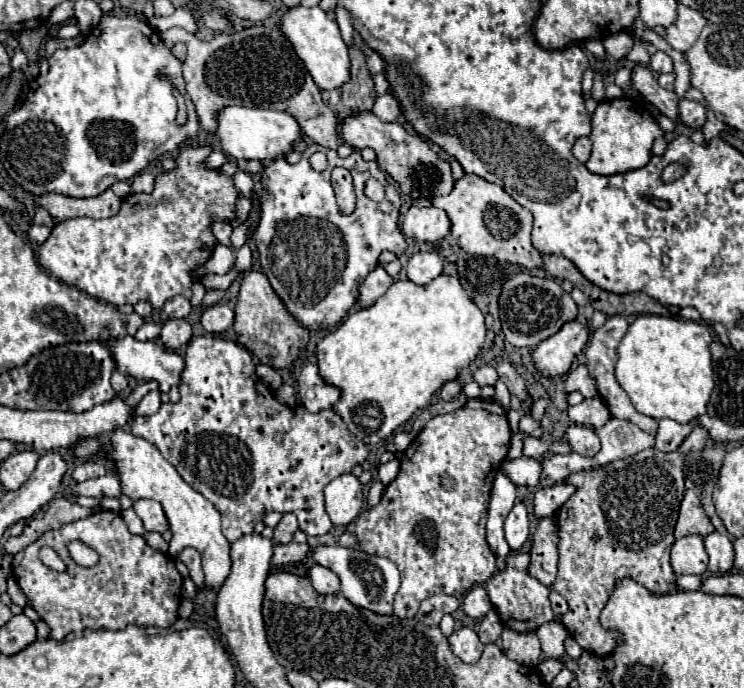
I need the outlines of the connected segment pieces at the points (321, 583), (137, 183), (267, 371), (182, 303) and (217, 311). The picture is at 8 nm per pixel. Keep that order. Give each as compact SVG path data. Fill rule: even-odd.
M312 564L308 576L318 594L338 594L340 592L340 580L332 570L320 564Z
M142 172L136 178L132 178L132 190L134 192L150 192L150 188L154 188L154 176L152 174Z
M259 363L256 365L256 374L271 390L278 390L283 384L283 379L279 373L265 364Z
M174 296L174 300L168 300L164 304L164 308L162 308L162 312L164 312L164 316L168 320L170 318L182 320L182 318L186 318L190 314L190 310L192 310L192 306L190 306L190 302L184 296Z
M216 304L202 312L202 326L208 334L224 334L234 322L234 310L226 304Z

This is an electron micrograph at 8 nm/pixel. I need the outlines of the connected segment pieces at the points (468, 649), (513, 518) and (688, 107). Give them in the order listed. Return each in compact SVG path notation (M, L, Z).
M460 628L452 632L452 636L448 638L448 644L450 644L450 650L466 664L478 662L484 648L484 644L478 640L478 634L472 628Z
M516 502L514 508L510 510L510 514L506 516L504 522L504 534L506 534L506 542L510 546L512 552L522 550L522 546L528 540L530 534L530 526L528 526L528 510L522 502Z
M682 100L680 108L678 108L678 116L680 116L680 122L692 130L702 128L706 122L704 106L700 102L694 102L694 100Z

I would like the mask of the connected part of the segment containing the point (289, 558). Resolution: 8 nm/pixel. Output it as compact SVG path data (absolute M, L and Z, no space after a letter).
M290 542L286 546L276 546L274 548L274 556L272 556L272 564L282 566L282 564L292 564L292 562L302 562L310 552L310 544L298 544L298 542Z

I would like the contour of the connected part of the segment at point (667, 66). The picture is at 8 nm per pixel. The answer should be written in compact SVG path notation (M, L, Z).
M656 52L650 60L650 68L658 74L666 74L666 72L674 70L674 64L672 64L672 58L666 52Z

